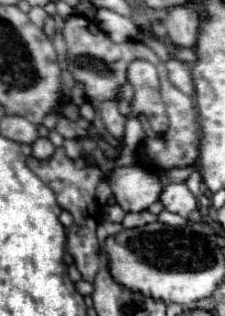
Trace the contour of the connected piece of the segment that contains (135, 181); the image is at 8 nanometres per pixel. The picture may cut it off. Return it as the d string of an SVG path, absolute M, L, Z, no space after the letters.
M139 164L115 168L107 176L107 182L117 198L117 204L125 212L147 210L155 200L159 200L163 188L159 178Z

